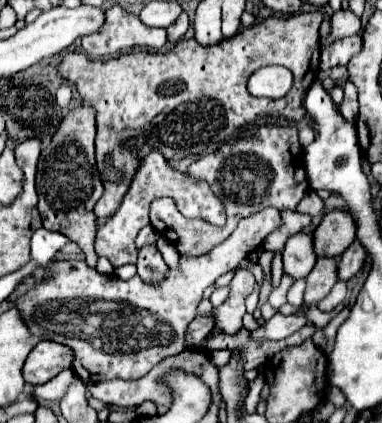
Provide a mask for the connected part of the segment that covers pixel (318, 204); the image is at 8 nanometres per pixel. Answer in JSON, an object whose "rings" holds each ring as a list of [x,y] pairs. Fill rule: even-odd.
{"rings":[[[308,192],[308,194],[304,196],[304,200],[296,206],[298,212],[304,212],[304,214],[308,214],[308,216],[318,216],[318,214],[322,212],[322,208],[324,208],[324,202],[318,198],[316,192]]]}

